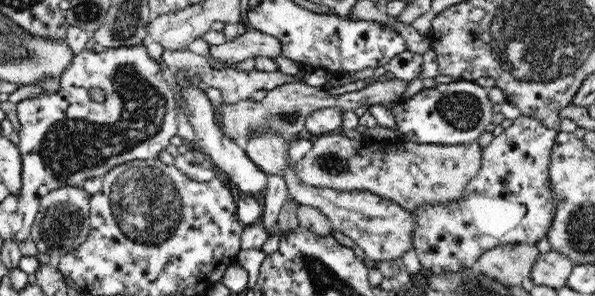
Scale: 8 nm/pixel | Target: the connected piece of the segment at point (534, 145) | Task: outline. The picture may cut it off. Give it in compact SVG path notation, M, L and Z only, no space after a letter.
M520 115L515 120L510 127L506 128L503 133L498 136L494 136L491 143L482 148L482 159L481 167L476 173L476 177L470 180L470 183L466 185L463 197L452 201L452 203L438 203L438 205L422 205L418 207L416 211L410 211L414 214L414 218L417 220L417 225L415 226L415 233L412 235L412 247L418 253L418 259L422 264L422 272L441 272L442 270L448 270L450 272L457 272L459 269L465 270L466 268L472 268L476 266L477 259L485 251L492 250L493 247L515 244L526 242L530 245L536 245L537 241L544 239L548 231L550 231L550 225L554 221L555 212L555 197L553 196L553 191L551 190L550 178L549 178L549 165L550 165L550 154L551 147L554 145L555 135L557 134L556 129L548 129L541 121L534 119L534 117Z

